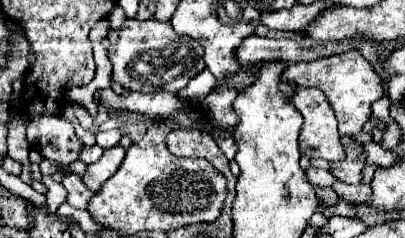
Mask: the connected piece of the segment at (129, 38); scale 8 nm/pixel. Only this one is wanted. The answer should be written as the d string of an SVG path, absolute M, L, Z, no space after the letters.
M125 20L121 28L107 34L111 40L107 52L113 62L113 80L121 82L125 90L135 92L159 92L167 90L177 94L191 78L205 70L203 46L189 38L179 36L171 28L171 22L161 20Z

